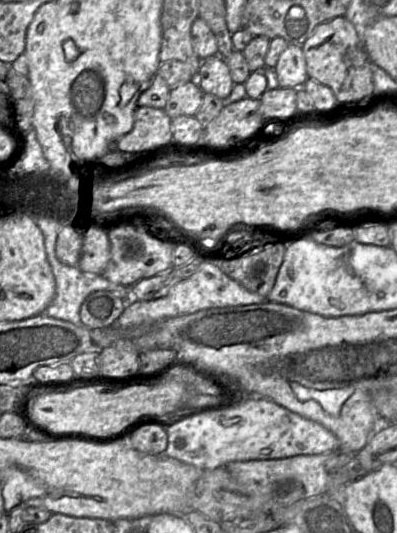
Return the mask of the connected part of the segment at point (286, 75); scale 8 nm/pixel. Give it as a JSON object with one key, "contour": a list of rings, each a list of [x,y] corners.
{"contour":[[[288,44],[274,70],[282,88],[300,88],[307,81],[306,60],[301,46]]]}

